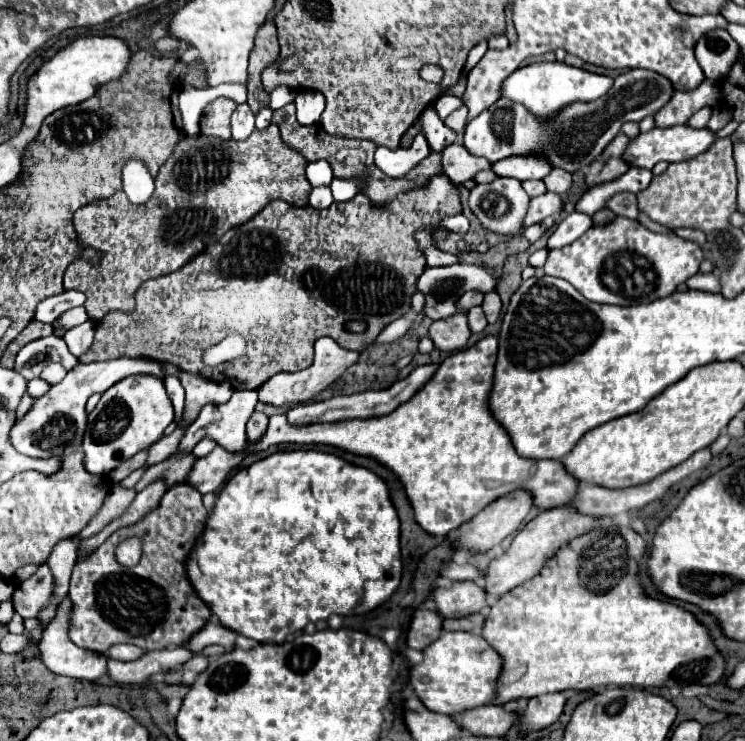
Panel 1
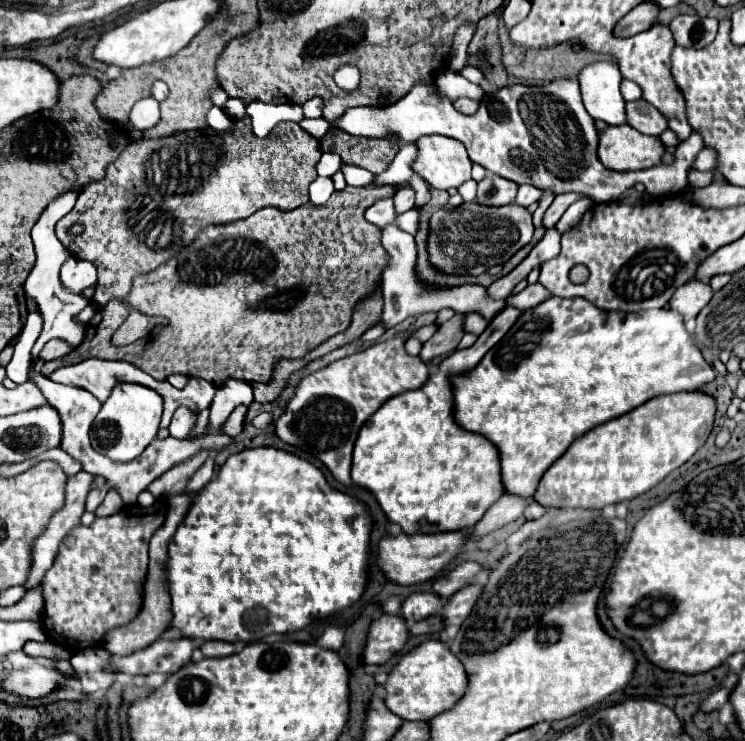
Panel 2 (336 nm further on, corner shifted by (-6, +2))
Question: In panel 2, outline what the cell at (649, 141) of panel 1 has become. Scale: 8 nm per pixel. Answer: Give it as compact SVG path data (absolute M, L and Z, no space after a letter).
M631 125L609 127L599 135L599 159L615 171L649 169L661 163L665 145L659 137L643 135Z

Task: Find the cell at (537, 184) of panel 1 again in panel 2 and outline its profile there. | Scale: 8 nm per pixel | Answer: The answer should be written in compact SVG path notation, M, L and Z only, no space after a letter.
M521 185L519 187L519 193L515 197L515 203L517 205L523 205L523 207L529 207L531 203L537 203L541 199L543 191L539 191L537 187L531 187L531 185Z

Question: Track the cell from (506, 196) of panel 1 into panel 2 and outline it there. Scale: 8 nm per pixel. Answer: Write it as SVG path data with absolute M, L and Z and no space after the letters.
M487 173L487 177L483 181L479 181L477 203L479 205L491 205L491 207L509 205L515 201L517 187L519 185L511 183L509 179L503 179L495 173Z

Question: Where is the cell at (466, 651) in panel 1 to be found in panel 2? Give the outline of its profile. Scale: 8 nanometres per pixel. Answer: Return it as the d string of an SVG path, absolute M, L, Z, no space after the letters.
M431 639L409 651L391 669L383 687L387 691L385 703L395 715L407 721L431 721L439 713L451 709L463 697L467 689L467 671L445 643Z

